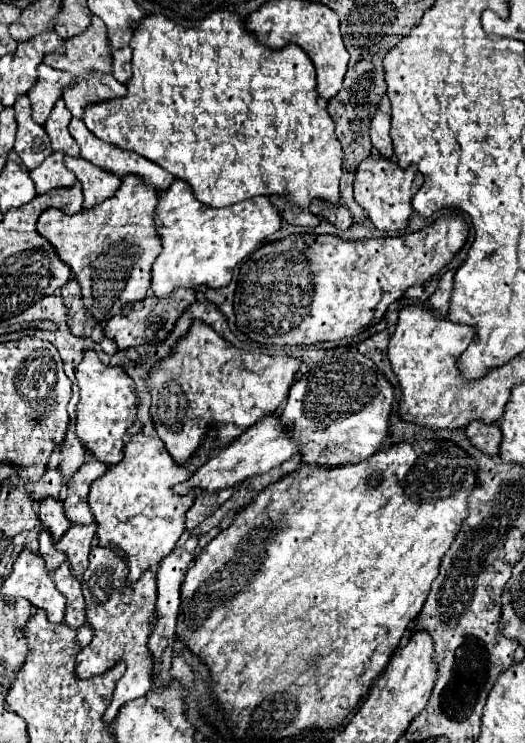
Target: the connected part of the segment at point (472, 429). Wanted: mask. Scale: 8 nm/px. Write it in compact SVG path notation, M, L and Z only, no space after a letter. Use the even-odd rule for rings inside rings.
M469 423L465 427L465 437L471 441L473 447L483 451L485 455L497 455L497 447L501 441L499 425L483 425L483 423Z

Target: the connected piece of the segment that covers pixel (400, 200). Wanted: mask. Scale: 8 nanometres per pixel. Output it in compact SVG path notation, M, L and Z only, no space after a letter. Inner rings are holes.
M371 155L357 167L357 179L355 179L355 201L367 211L369 219L379 231L385 233L397 233L403 231L409 223L409 217L413 213L411 199L421 189L423 175L417 173L417 167L401 169L395 161L389 161L381 155Z

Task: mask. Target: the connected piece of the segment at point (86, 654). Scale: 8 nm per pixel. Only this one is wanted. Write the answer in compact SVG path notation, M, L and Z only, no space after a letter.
M93 547L89 555L89 567L83 573L83 595L85 595L85 617L93 629L93 641L79 651L75 675L77 679L89 679L115 667L119 661L125 663L125 675L117 681L111 707L103 719L111 725L127 701L143 697L153 687L153 659L147 649L147 637L155 627L155 601L157 601L157 579L151 571L145 571L135 585L127 585L125 561L107 547Z

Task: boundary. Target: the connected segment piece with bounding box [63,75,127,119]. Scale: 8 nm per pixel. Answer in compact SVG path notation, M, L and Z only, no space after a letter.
M87 75L79 77L77 85L63 93L63 101L75 119L83 119L85 107L89 103L125 97L125 91L127 87L121 85L113 75Z

